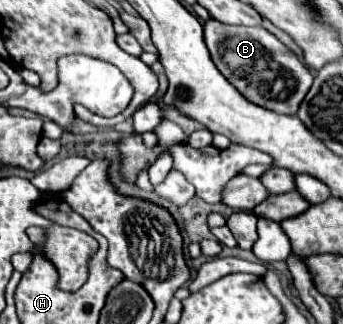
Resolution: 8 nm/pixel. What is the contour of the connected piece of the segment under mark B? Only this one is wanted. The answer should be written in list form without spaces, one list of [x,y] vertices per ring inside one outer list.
[[[209,18],[205,22],[205,44],[219,72],[253,104],[279,114],[297,114],[297,108],[311,88],[313,76],[301,64],[293,50],[279,42],[265,28],[227,26]]]

